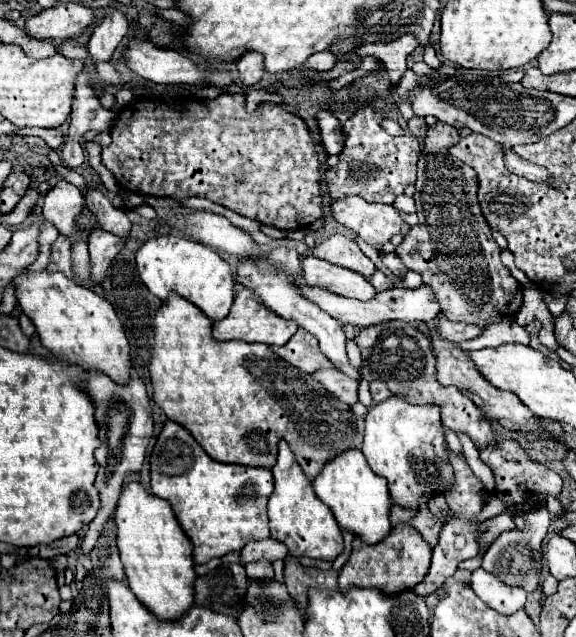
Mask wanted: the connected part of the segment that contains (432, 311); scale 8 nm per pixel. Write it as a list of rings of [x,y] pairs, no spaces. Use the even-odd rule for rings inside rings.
[[[302,283],[302,293],[314,301],[316,305],[320,305],[320,309],[324,309],[328,315],[332,315],[334,319],[338,319],[340,323],[352,323],[356,327],[370,327],[370,325],[378,325],[384,321],[404,321],[404,323],[428,323],[434,317],[440,315],[440,303],[434,299],[434,293],[428,285],[422,285],[418,289],[390,289],[390,291],[382,291],[376,293],[376,297],[372,297],[370,301],[356,301],[356,299],[346,299],[340,297],[336,293],[328,293],[324,289],[316,289],[316,287],[308,287],[306,283]]]

